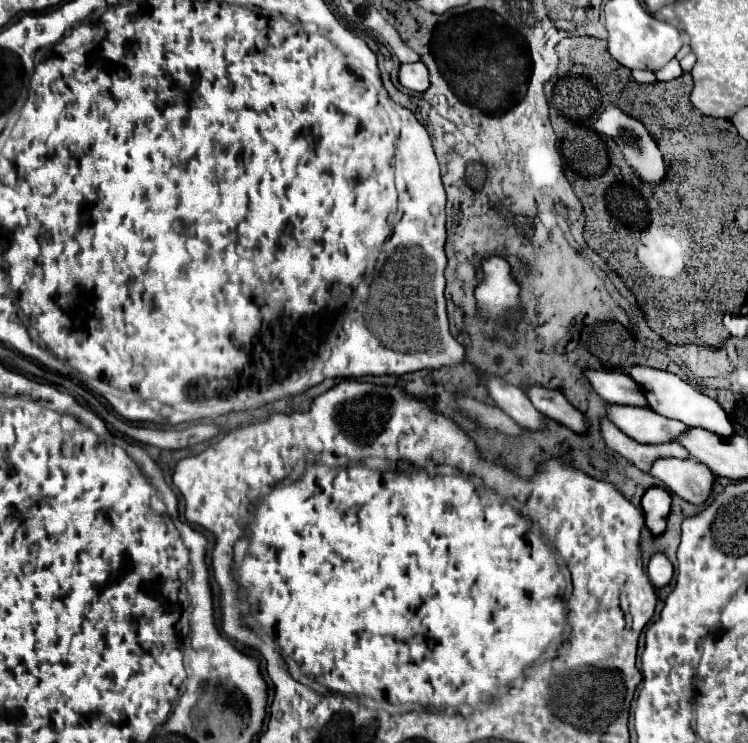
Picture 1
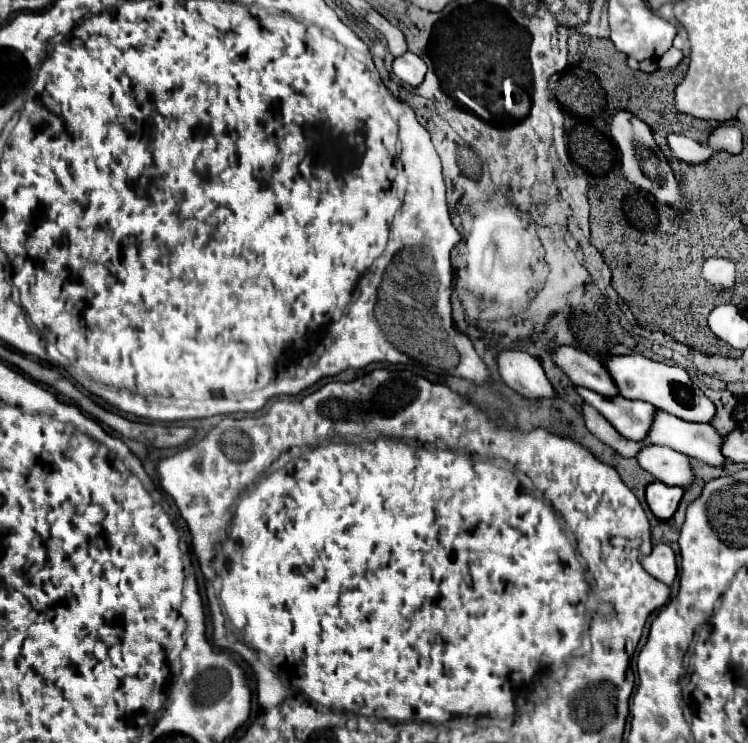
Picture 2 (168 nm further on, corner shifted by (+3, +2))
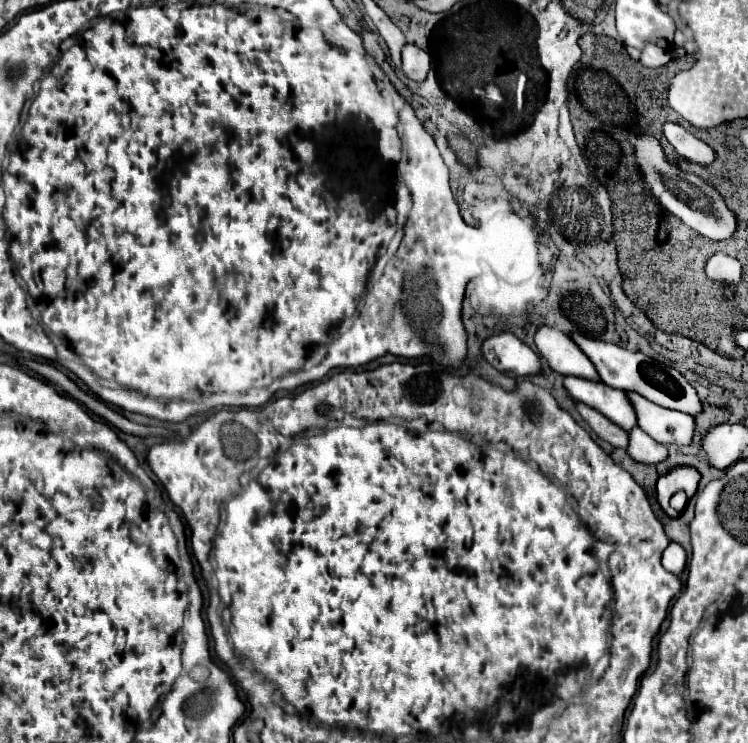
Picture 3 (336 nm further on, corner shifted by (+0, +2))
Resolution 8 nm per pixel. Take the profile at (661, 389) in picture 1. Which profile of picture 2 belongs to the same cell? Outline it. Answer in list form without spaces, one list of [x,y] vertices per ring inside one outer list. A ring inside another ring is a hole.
[[[613,355],[609,359],[603,359],[603,367],[613,377],[619,395],[625,399],[647,401],[657,409],[665,409],[671,415],[695,423],[709,423],[715,415],[715,405],[695,385],[689,383],[691,379],[681,367],[659,363],[643,355]]]

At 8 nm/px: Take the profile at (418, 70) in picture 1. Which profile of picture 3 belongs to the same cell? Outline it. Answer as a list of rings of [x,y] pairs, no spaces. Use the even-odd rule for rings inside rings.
[[[406,45],[402,51],[402,71],[416,83],[424,81],[430,71],[430,55],[416,45]]]

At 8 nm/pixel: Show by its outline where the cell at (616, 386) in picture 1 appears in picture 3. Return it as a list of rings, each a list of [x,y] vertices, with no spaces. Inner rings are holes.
[[[540,327],[534,335],[534,341],[540,355],[556,373],[600,381],[592,361],[568,335],[550,327]]]

